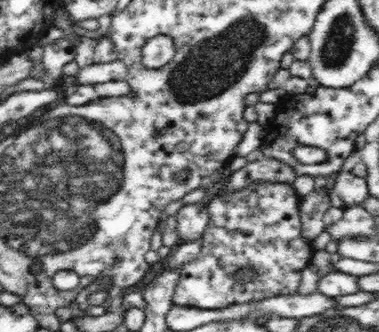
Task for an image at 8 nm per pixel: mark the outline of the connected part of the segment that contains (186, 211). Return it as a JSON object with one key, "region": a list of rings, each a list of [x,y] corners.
{"region":[[[207,203],[182,206],[176,214],[176,220],[180,240],[184,243],[200,240],[206,233],[209,220]]]}

